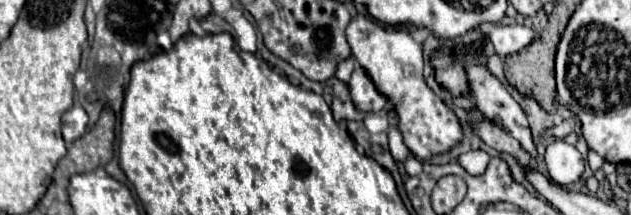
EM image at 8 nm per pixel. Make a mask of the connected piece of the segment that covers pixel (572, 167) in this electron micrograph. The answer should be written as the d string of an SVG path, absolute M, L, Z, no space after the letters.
M553 140L547 146L545 162L547 162L549 178L559 186L577 182L585 170L585 160L579 154L579 150L563 140Z

